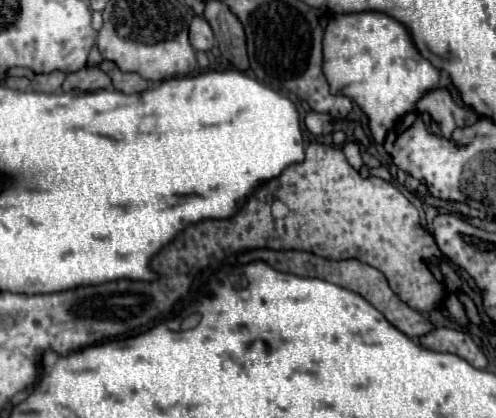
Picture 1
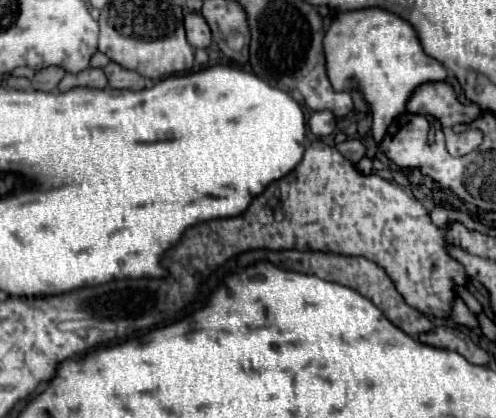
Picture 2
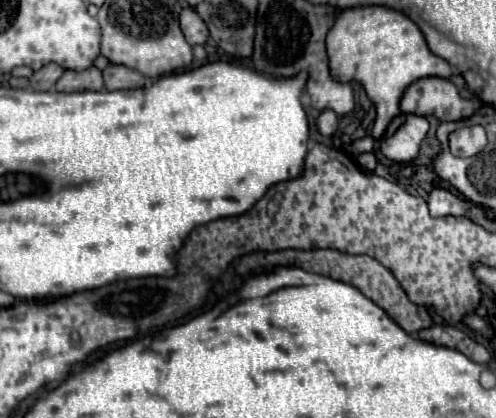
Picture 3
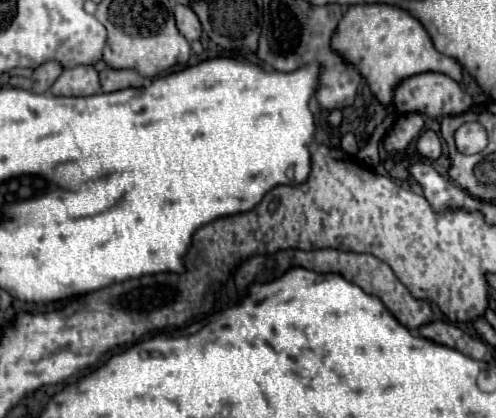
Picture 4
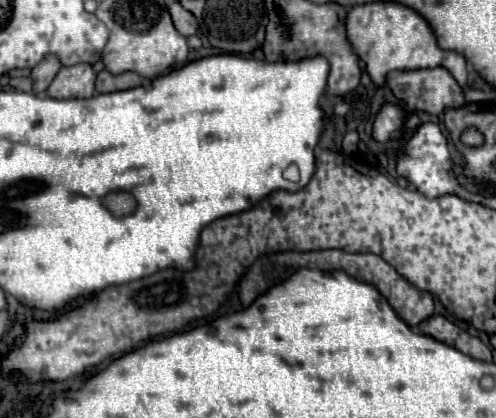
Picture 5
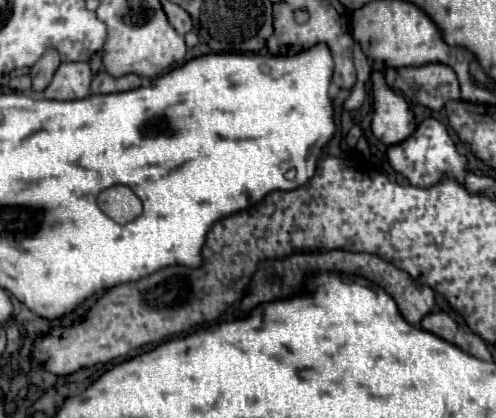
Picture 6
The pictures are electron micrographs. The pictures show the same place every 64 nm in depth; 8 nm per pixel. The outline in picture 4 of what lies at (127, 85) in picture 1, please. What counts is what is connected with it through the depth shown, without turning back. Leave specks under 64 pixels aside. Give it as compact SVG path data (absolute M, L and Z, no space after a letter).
M106 68L100 72L100 86L104 92L116 92L124 88L142 86L142 76L136 70L112 70Z

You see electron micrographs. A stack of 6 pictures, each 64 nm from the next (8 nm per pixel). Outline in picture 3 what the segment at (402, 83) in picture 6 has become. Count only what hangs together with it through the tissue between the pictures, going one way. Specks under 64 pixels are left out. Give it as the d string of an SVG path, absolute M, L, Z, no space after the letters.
M426 76L412 82L402 98L400 110L420 116L436 116L438 120L466 120L480 106L478 98L462 98L448 78Z

